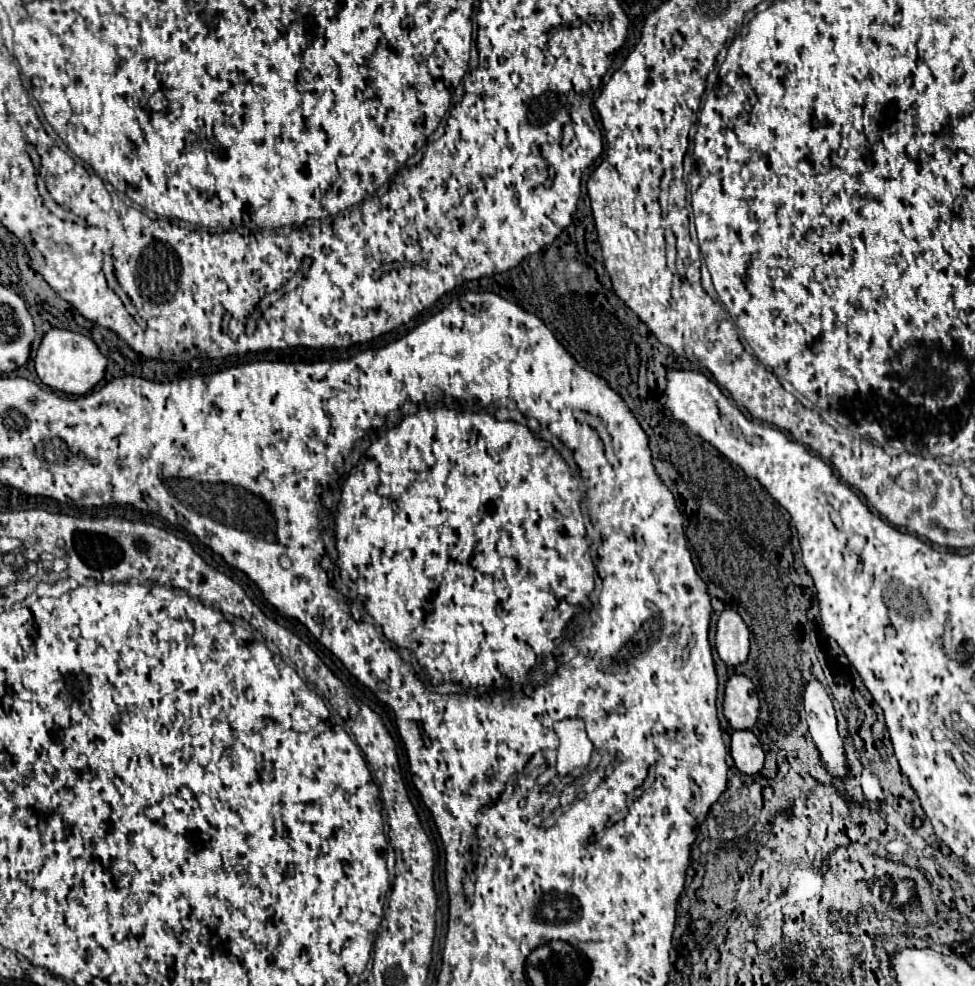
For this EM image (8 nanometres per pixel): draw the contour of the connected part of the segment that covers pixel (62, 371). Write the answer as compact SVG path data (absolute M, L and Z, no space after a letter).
M50 329L42 337L34 359L34 367L40 381L50 389L68 395L86 395L88 391L92 391L92 387L104 377L106 363L106 357L100 353L100 349L90 337L68 329Z

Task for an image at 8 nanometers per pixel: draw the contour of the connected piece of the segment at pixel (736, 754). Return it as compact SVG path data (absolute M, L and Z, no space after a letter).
M748 729L746 731L734 731L730 753L734 757L736 767L742 773L754 775L762 769L762 763L764 763L762 743L758 741L758 737L752 731L748 731Z

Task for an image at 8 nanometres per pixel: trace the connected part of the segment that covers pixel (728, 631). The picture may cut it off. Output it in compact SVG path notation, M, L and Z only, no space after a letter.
M726 609L720 613L716 625L716 651L720 659L730 667L744 663L748 657L750 631L740 613L734 609Z

